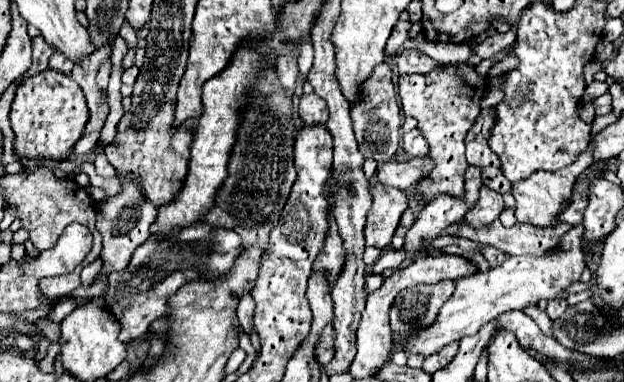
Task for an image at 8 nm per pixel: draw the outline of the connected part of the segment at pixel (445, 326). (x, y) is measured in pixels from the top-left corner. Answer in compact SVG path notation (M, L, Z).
M576 225L572 231L568 231L562 239L562 249L556 251L554 255L544 255L544 257L510 255L500 267L494 267L486 273L478 271L474 275L468 275L466 279L458 279L456 291L442 305L436 323L420 331L418 335L414 335L410 351L422 353L428 357L440 351L450 341L460 341L466 335L478 333L478 329L484 323L488 323L490 319L496 319L506 311L538 305L542 299L552 301L552 299L566 297L564 289L570 287L572 283L578 283L582 271L586 269L584 251L582 251L582 233L584 233L582 225Z

